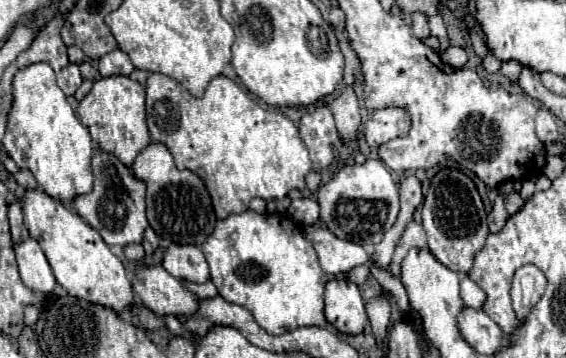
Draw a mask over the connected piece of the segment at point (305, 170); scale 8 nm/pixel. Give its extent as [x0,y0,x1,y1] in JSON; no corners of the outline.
[145,74,313,220]

